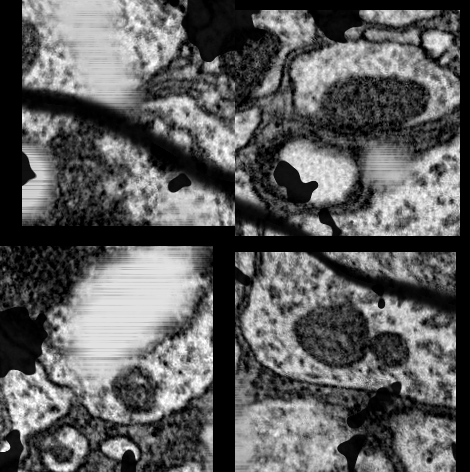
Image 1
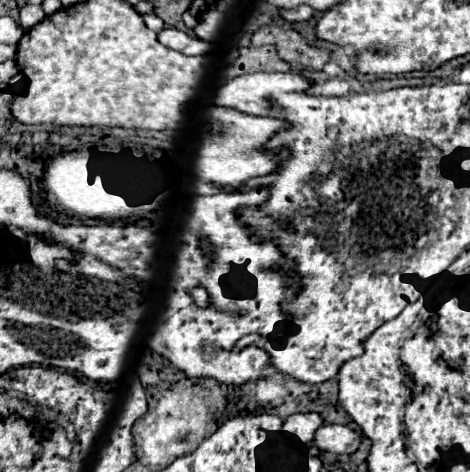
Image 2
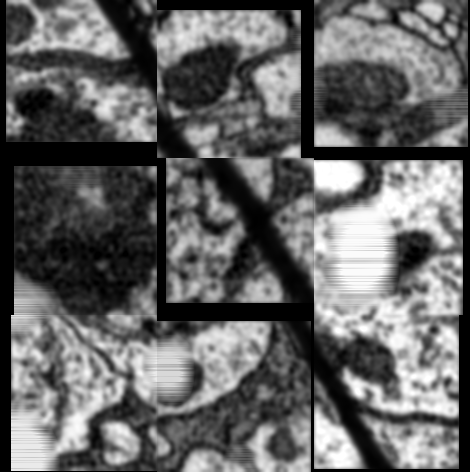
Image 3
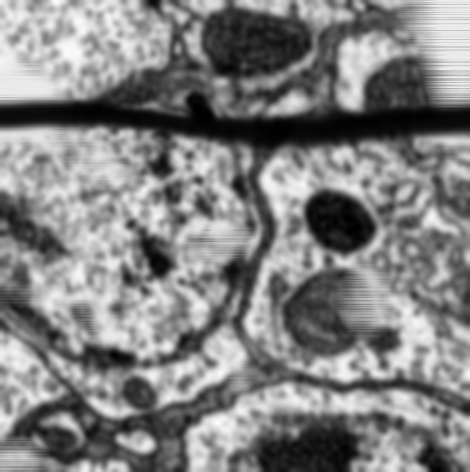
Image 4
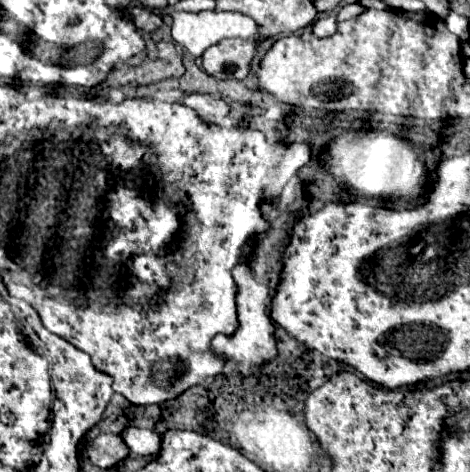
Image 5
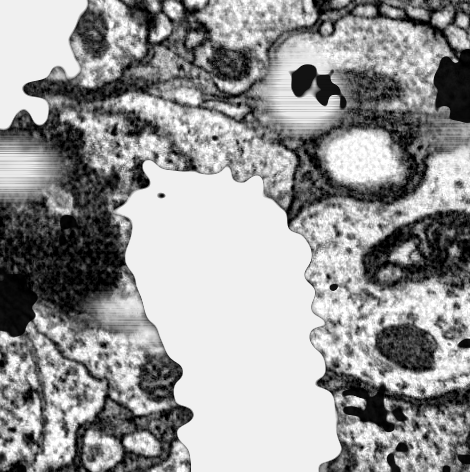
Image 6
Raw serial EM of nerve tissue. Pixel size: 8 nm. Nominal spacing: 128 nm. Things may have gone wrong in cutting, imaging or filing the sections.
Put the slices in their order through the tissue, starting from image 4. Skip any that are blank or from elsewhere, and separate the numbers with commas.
4, 1, 3, 6, 5, 2

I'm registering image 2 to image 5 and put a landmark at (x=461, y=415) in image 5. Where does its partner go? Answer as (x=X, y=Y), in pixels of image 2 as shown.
(x=26, y=422)

